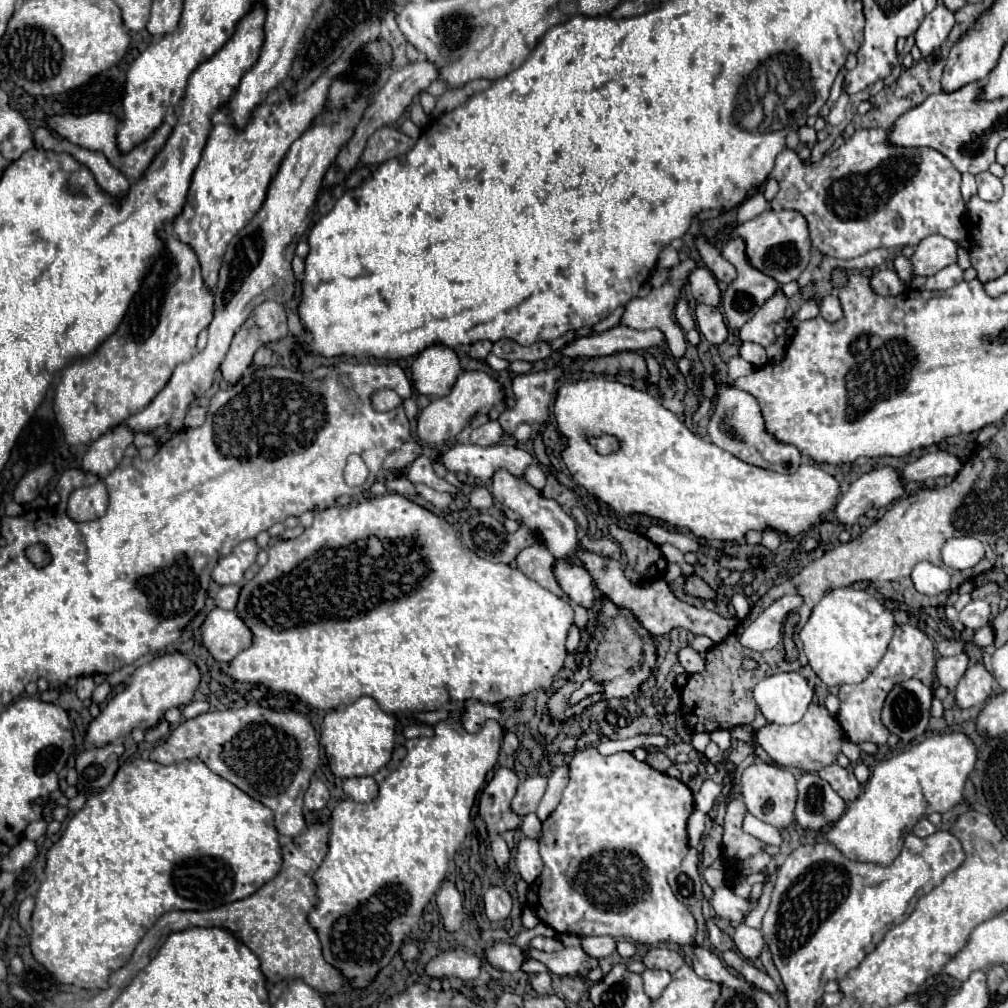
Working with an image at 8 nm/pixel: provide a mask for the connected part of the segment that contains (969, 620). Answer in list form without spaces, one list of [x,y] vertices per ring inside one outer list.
[[[972,600],[960,614],[958,614],[960,622],[970,628],[970,630],[978,630],[982,626],[988,626],[990,622],[990,606],[984,600]]]

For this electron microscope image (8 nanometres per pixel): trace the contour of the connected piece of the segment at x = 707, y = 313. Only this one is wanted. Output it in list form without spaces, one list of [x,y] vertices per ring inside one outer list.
[[[698,304],[696,306],[696,324],[698,324],[700,334],[712,344],[722,344],[728,336],[724,316],[722,316],[720,308],[716,308],[716,306]]]

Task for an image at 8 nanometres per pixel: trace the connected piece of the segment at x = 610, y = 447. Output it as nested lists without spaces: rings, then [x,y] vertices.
[[[602,436],[602,438],[592,438],[590,442],[594,442],[594,446],[596,446],[596,450],[598,450],[600,454],[610,454],[610,452],[614,452],[614,450],[618,448],[616,438],[606,438],[606,436]]]

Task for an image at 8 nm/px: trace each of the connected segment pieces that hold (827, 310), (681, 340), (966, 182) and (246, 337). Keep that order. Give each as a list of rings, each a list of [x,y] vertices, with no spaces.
[[[828,294],[828,296],[822,298],[820,316],[826,322],[838,322],[842,318],[842,306],[840,306],[840,300],[838,300],[836,294]]]
[[[686,260],[686,262],[680,262],[678,266],[674,266],[672,272],[670,272],[670,282],[668,282],[668,284],[664,284],[662,288],[652,290],[646,298],[632,298],[632,300],[626,304],[626,310],[624,310],[624,314],[622,314],[620,324],[622,324],[622,326],[628,326],[628,328],[634,328],[634,330],[660,328],[660,330],[666,334],[666,340],[668,340],[668,346],[670,346],[672,356],[682,358],[682,356],[686,354],[686,338],[684,338],[682,328],[672,320],[672,312],[674,312],[676,300],[678,300],[678,296],[680,296],[680,288],[682,288],[684,280],[688,278],[688,274],[690,274],[694,268],[696,268],[696,262],[694,262],[694,260]]]
[[[964,174],[962,176],[962,198],[970,200],[972,196],[976,196],[976,182],[972,174]]]
[[[270,300],[258,304],[258,306],[254,308],[254,312],[250,314],[250,318],[248,318],[248,320],[238,328],[238,332],[234,334],[232,346],[230,346],[226,358],[224,358],[224,362],[222,362],[222,366],[220,366],[224,380],[236,384],[238,378],[244,374],[244,370],[250,368],[256,350],[258,350],[260,346],[268,346],[270,342],[284,338],[286,334],[288,334],[288,324],[286,324],[286,312],[284,312],[284,306],[278,304],[278,302],[270,302]]]

